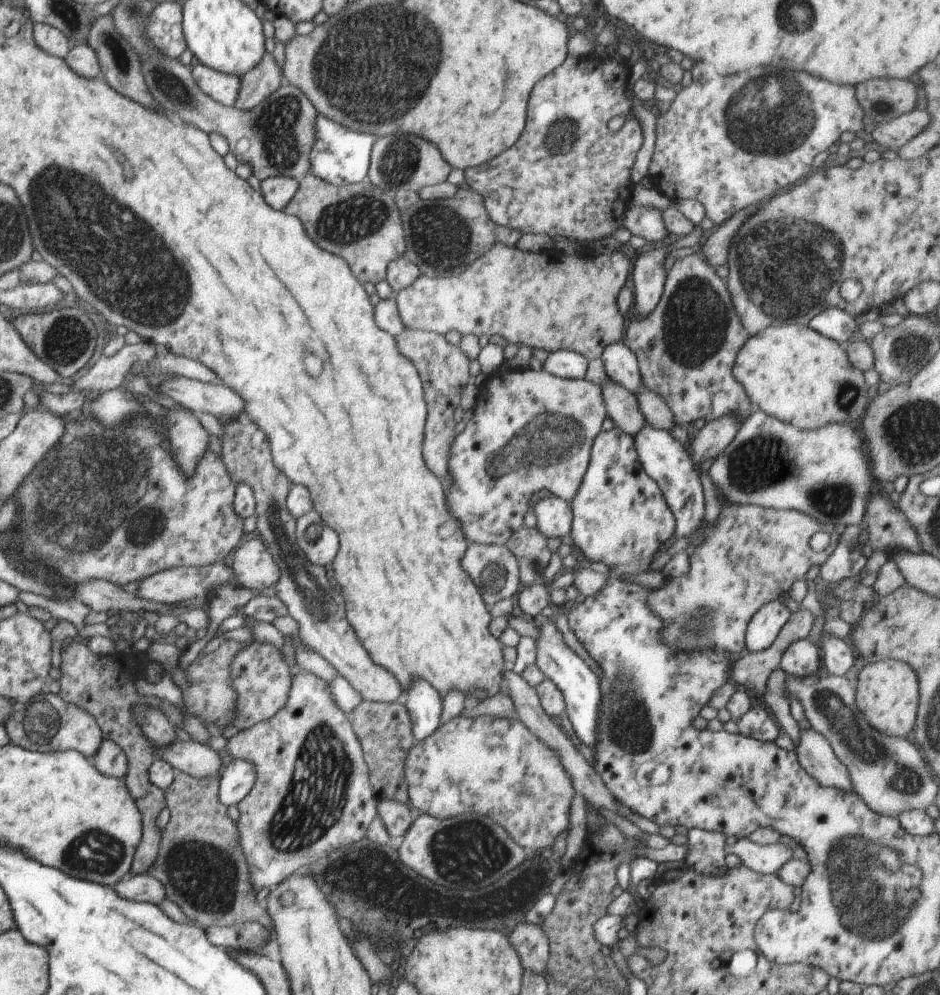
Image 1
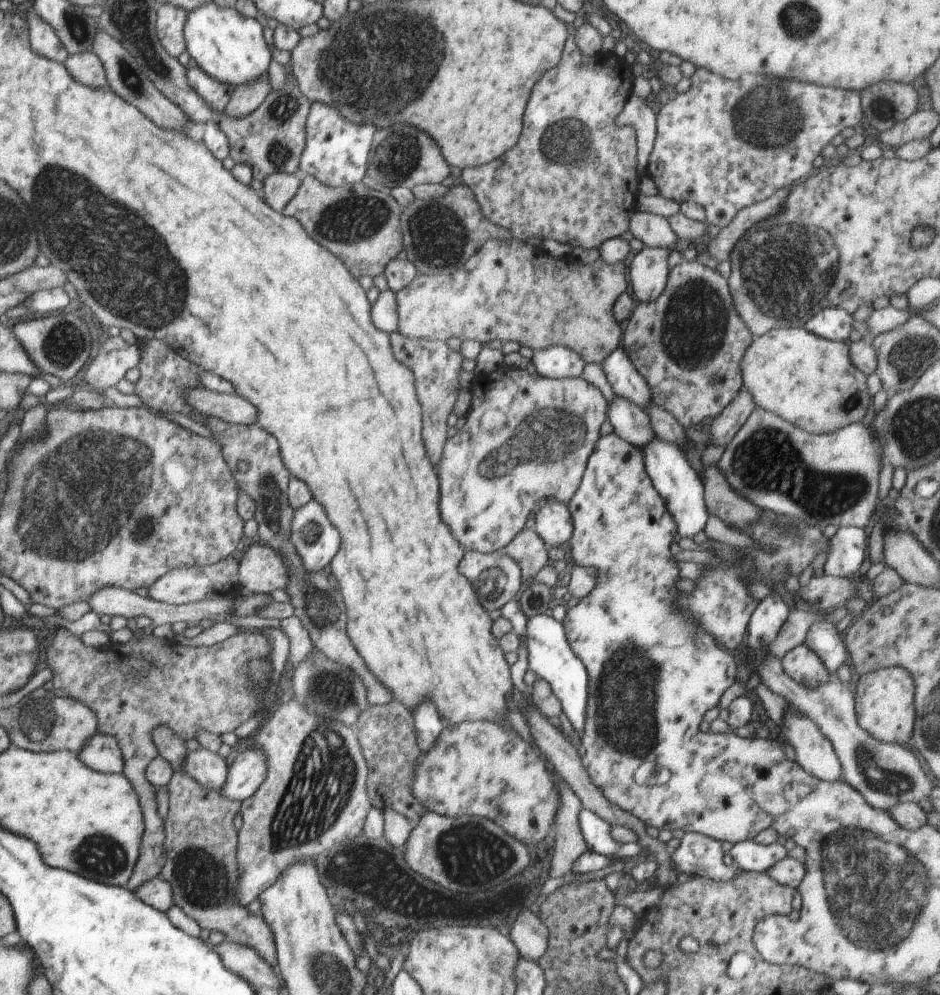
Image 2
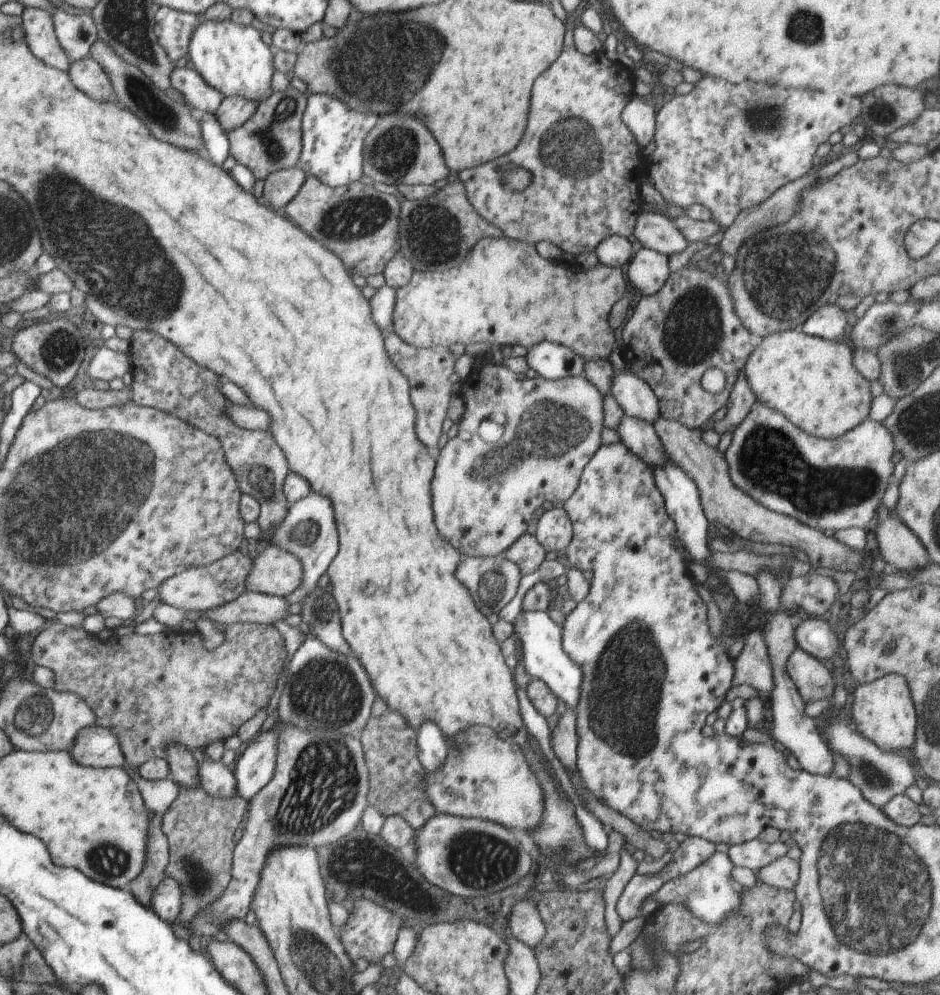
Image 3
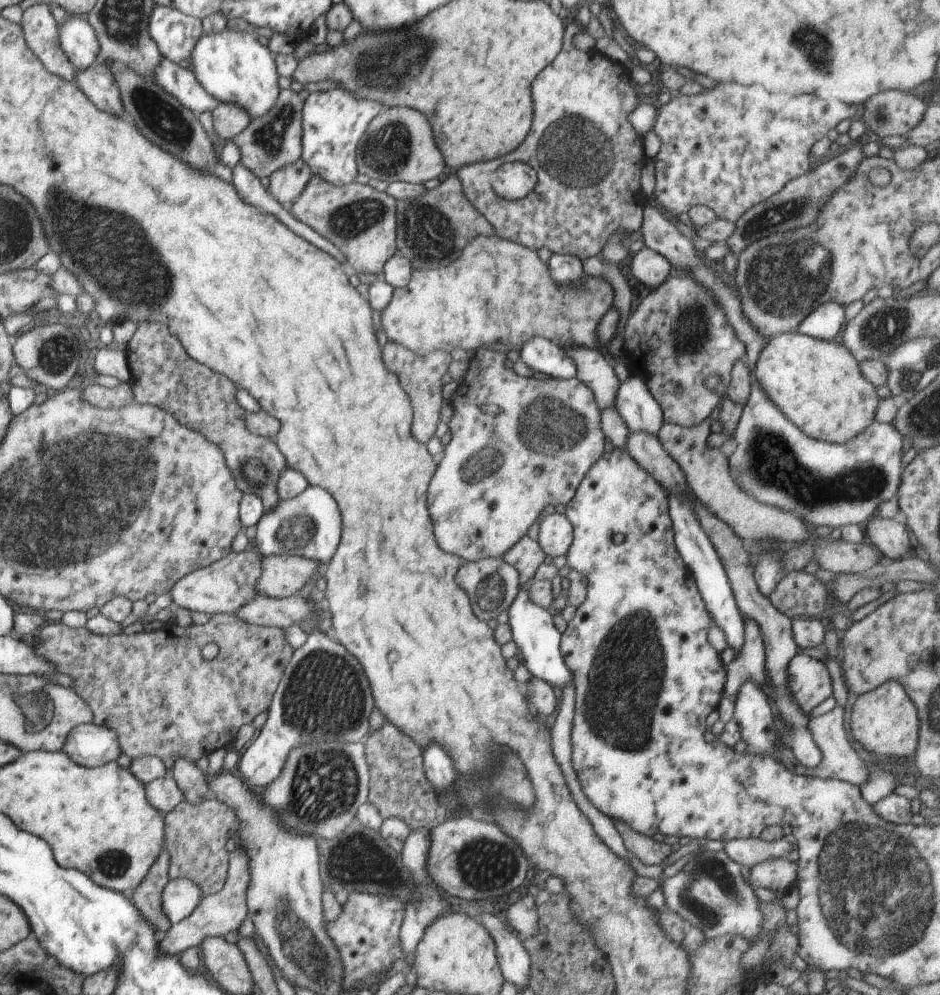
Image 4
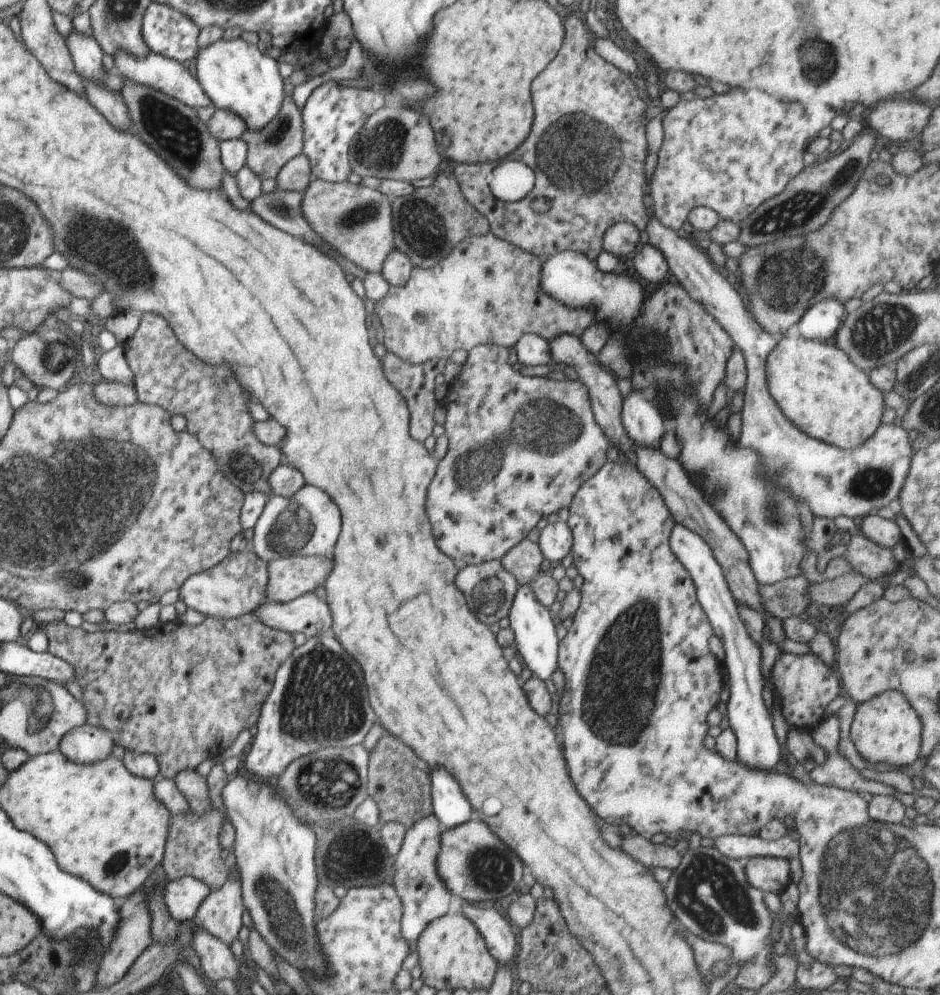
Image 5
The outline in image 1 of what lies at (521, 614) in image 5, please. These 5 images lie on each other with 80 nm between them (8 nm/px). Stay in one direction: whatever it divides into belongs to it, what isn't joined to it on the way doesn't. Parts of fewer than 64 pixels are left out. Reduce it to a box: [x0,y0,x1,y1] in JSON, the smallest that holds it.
[536,619,601,749]

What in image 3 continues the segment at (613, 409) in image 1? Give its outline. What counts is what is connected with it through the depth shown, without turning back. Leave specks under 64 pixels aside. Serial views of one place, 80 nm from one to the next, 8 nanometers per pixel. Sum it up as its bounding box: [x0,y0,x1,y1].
[616,414,669,468]

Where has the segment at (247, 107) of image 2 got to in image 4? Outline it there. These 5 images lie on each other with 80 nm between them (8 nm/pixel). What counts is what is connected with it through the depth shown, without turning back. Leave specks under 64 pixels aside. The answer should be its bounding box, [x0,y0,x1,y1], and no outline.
[213,103,250,141]

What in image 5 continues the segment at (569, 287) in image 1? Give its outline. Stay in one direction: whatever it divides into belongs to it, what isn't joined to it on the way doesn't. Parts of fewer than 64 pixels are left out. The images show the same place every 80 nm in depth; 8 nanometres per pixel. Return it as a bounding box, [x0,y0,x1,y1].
[374,231,592,364]

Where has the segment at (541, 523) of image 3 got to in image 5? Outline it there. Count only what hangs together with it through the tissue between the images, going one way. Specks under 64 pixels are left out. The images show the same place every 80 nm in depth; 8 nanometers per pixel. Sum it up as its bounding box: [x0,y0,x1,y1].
[537,520,573,563]

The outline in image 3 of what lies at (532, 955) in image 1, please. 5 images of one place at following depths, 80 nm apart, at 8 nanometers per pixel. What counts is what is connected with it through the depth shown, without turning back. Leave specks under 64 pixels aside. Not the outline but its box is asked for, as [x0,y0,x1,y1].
[509,894,544,950]

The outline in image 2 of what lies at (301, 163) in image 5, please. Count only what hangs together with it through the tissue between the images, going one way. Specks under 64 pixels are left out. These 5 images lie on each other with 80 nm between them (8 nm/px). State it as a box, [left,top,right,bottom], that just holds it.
[264,172,302,212]

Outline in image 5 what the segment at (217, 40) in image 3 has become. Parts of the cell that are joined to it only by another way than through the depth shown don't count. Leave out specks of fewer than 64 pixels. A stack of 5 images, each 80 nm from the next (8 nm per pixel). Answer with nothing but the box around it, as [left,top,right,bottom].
[195,35,285,130]

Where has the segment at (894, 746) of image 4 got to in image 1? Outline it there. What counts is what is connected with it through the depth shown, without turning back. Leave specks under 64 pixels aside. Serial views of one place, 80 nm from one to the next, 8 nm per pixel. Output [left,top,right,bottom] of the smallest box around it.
[855,659,919,737]

